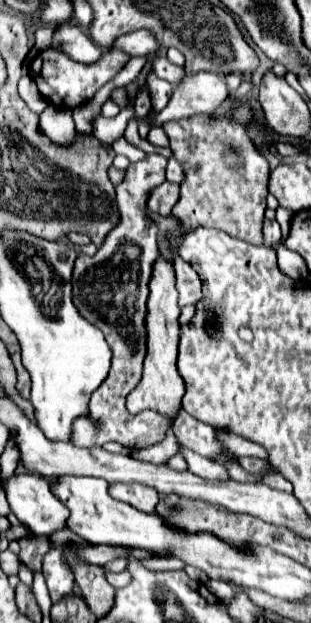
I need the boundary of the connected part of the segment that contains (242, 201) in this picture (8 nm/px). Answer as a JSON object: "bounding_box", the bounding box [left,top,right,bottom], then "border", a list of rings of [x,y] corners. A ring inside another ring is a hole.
{"bounding_box":[162,103,270,245],"border":[[[234,103],[232,109],[220,117],[212,113],[198,113],[162,125],[170,139],[174,159],[180,161],[184,169],[180,199],[170,213],[180,225],[184,225],[184,231],[212,227],[252,245],[264,243],[262,219],[266,211],[266,183],[270,175],[270,163],[260,155],[258,145],[248,135],[248,129],[254,125],[258,127],[258,113],[246,103]],[[228,147],[236,147],[238,153],[244,155],[244,171],[230,171],[224,165],[222,157]]]}

